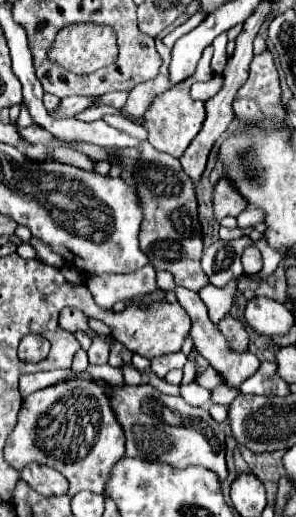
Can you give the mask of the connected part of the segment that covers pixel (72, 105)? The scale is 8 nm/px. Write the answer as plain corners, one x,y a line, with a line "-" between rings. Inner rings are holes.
70,96
70,98
64,98
62,104
60,104
60,112
58,114
52,114
54,118
72,118
76,116
78,112
82,112
84,108
88,108
96,98
82,98
82,96

